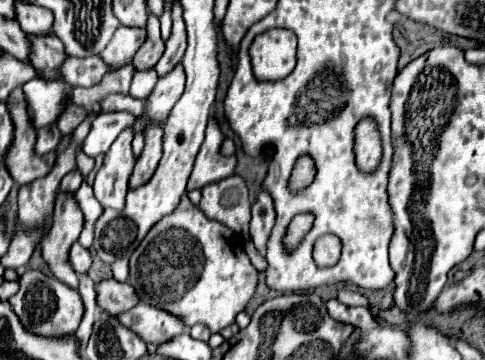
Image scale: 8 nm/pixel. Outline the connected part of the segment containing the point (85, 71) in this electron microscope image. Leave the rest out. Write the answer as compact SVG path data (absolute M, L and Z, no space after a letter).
M91 56L91 58L69 58L65 60L63 70L63 80L73 88L73 86L93 86L97 80L103 78L103 74L109 70L105 60L101 56Z

